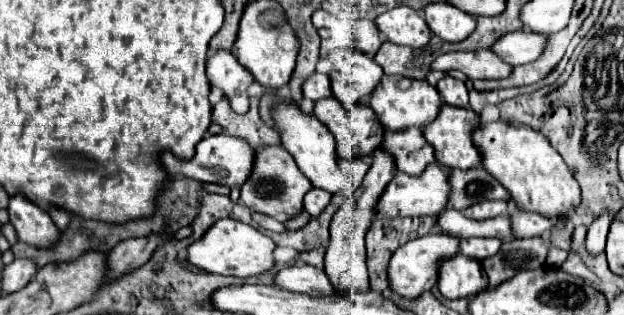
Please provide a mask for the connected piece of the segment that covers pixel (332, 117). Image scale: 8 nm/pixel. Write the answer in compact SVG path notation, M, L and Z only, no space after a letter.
M323 98L323 100L315 102L313 114L315 114L323 124L327 124L327 128L329 128L331 134L335 136L335 140L337 140L337 154L339 154L341 158L361 158L361 156L367 156L367 154L371 154L375 148L379 148L381 142L383 142L385 128L379 124L373 108L367 106L367 104L357 106L357 108L353 108L353 110L345 110L343 104L339 104L339 100L335 100L335 98Z

